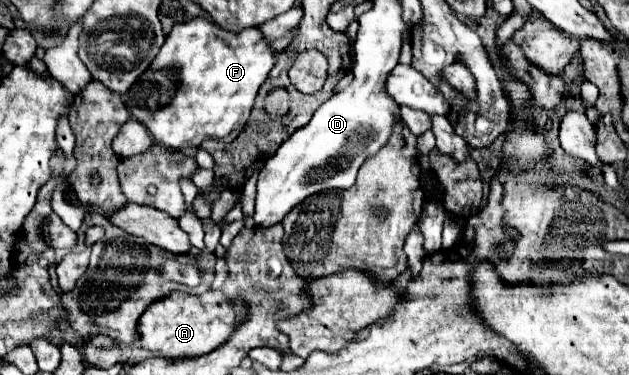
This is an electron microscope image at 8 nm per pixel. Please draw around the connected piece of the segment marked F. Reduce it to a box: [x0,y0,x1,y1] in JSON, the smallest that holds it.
[127,19,293,151]

